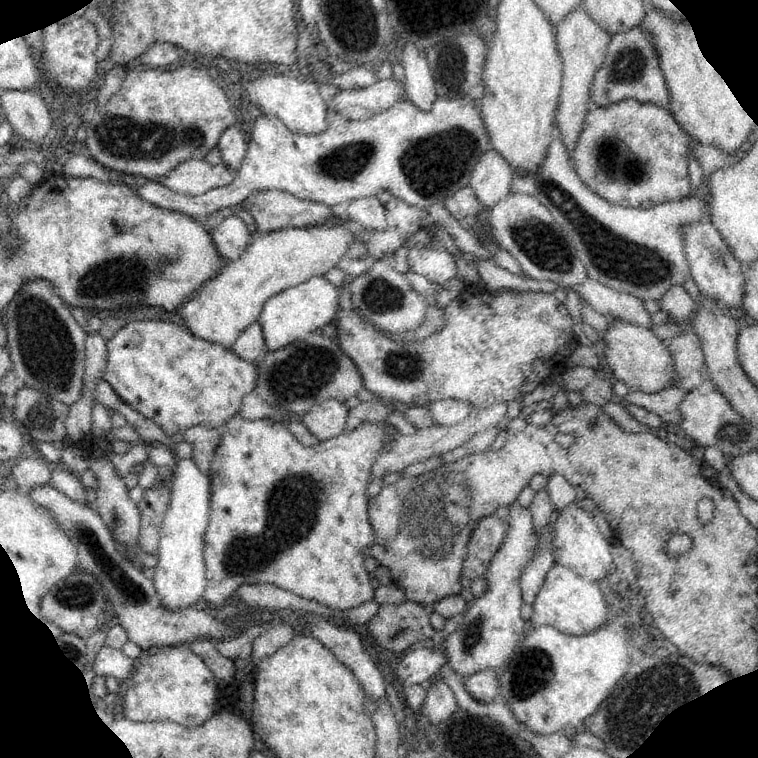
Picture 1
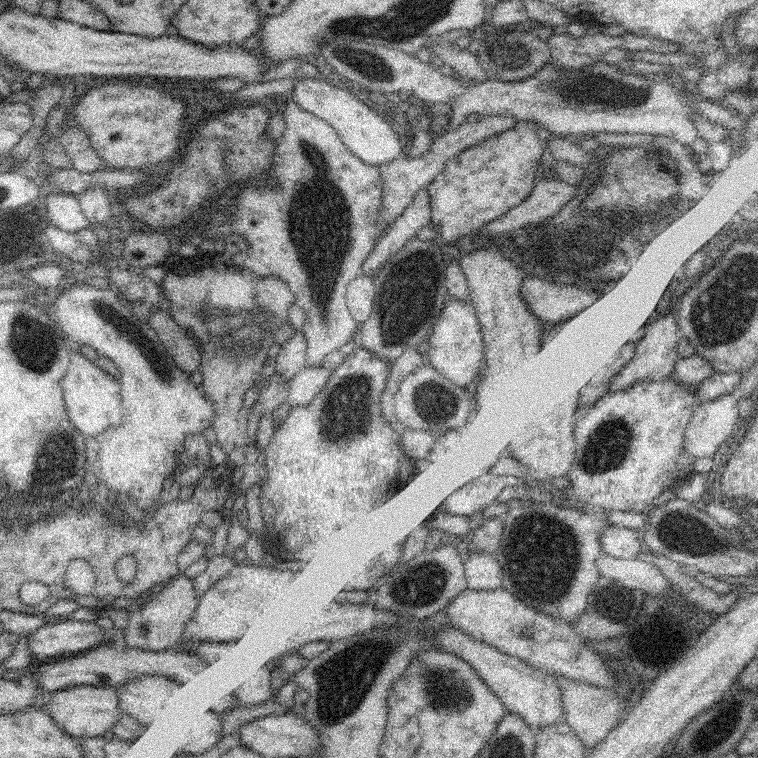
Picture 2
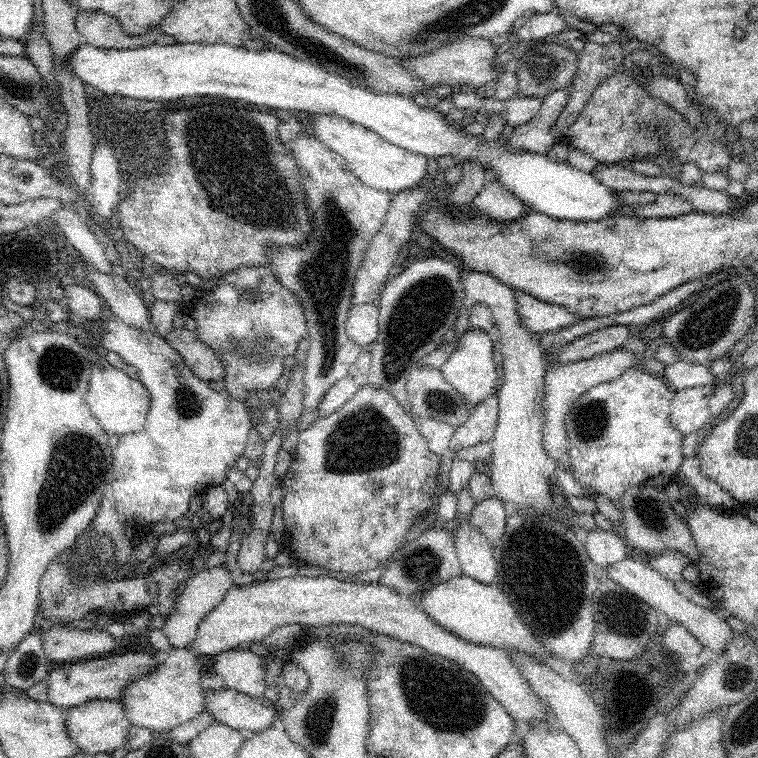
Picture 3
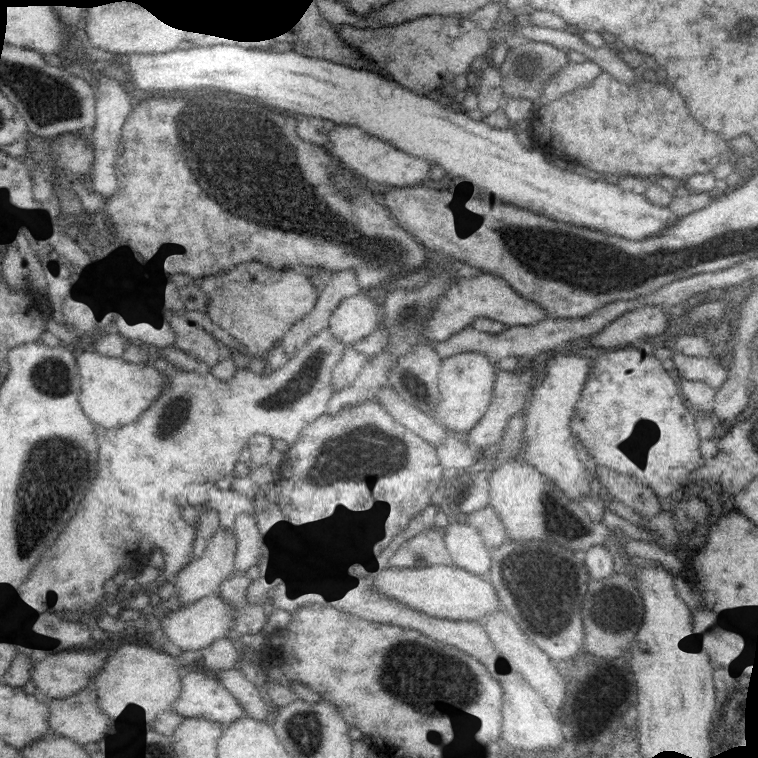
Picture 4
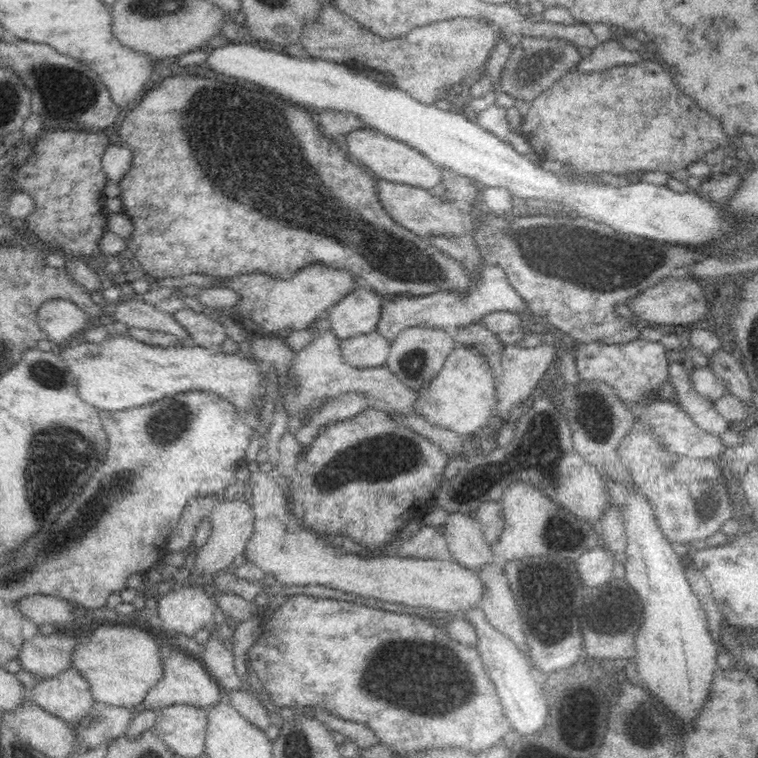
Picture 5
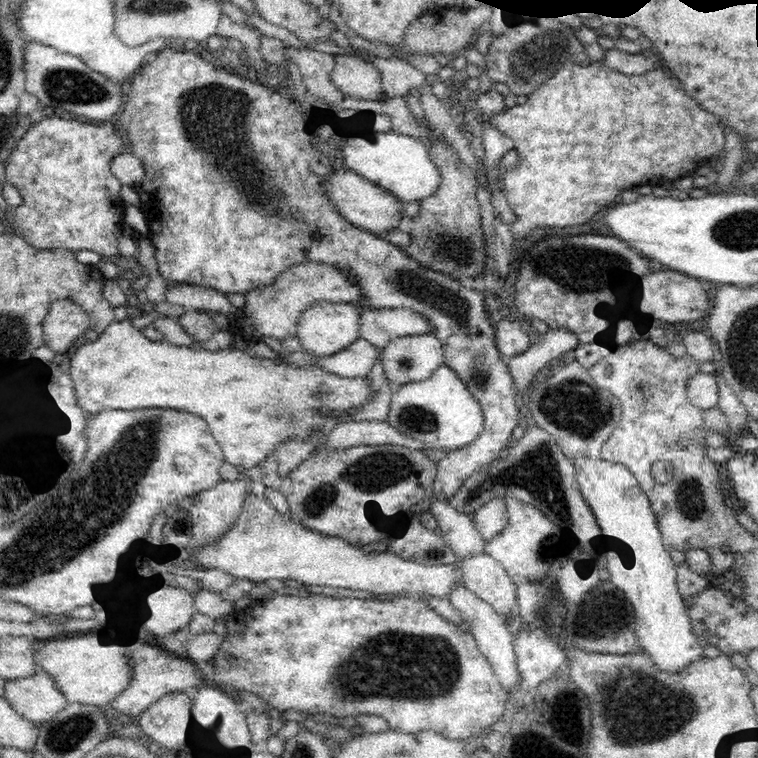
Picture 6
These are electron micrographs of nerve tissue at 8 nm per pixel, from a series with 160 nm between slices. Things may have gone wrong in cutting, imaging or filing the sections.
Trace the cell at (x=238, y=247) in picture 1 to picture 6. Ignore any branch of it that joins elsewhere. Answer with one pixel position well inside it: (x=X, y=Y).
(x=379, y=326)

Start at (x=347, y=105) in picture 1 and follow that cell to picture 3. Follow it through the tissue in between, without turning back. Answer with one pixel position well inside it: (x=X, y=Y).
(x=605, y=547)

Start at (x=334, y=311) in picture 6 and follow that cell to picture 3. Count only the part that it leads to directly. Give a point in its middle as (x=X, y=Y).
(x=363, y=322)

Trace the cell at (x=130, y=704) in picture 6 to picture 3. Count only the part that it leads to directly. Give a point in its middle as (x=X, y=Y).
(x=240, y=712)

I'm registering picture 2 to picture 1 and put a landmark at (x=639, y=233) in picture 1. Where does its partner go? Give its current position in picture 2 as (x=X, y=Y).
(x=378, y=689)

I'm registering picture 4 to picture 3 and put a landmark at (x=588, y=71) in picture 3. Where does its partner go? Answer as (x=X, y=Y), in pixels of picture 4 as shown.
(x=576, y=76)

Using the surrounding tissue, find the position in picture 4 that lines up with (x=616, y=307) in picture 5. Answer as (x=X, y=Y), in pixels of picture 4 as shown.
(x=611, y=316)

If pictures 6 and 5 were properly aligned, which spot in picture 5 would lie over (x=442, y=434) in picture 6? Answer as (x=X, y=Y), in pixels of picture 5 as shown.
(x=444, y=422)

